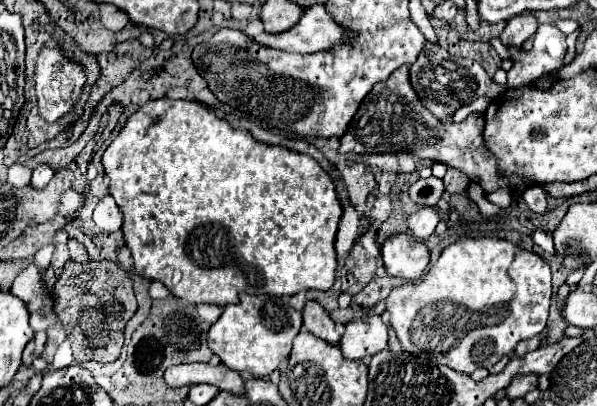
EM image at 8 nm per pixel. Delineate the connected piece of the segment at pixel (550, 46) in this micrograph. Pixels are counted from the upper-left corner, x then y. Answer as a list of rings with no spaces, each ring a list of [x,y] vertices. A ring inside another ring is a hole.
[[[540,24],[530,52],[508,46],[512,68],[508,70],[508,88],[530,86],[542,74],[552,74],[564,64],[566,36],[552,24]]]

